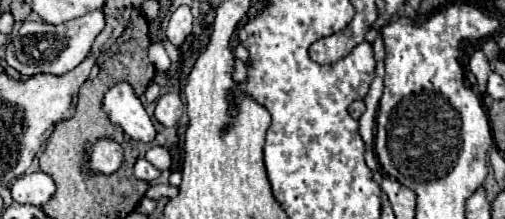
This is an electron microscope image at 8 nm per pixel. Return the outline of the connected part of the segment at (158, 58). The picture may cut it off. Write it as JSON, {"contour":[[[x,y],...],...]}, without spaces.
{"contour":[[[152,46],[150,48],[150,62],[156,66],[156,70],[160,70],[164,74],[170,68],[170,58],[168,58],[168,54],[166,54],[166,50],[162,46]]]}

